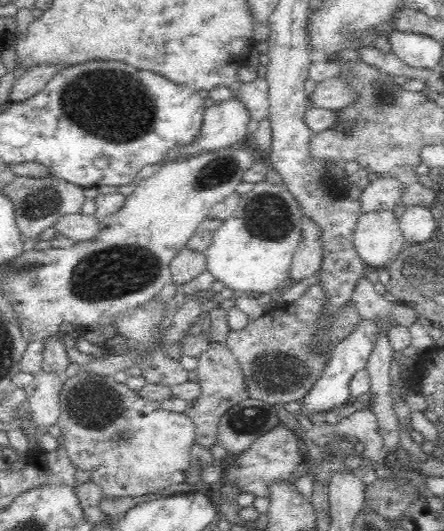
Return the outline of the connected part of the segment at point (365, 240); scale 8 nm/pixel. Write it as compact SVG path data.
M393 210L361 213L353 243L366 268L387 267L408 245Z

